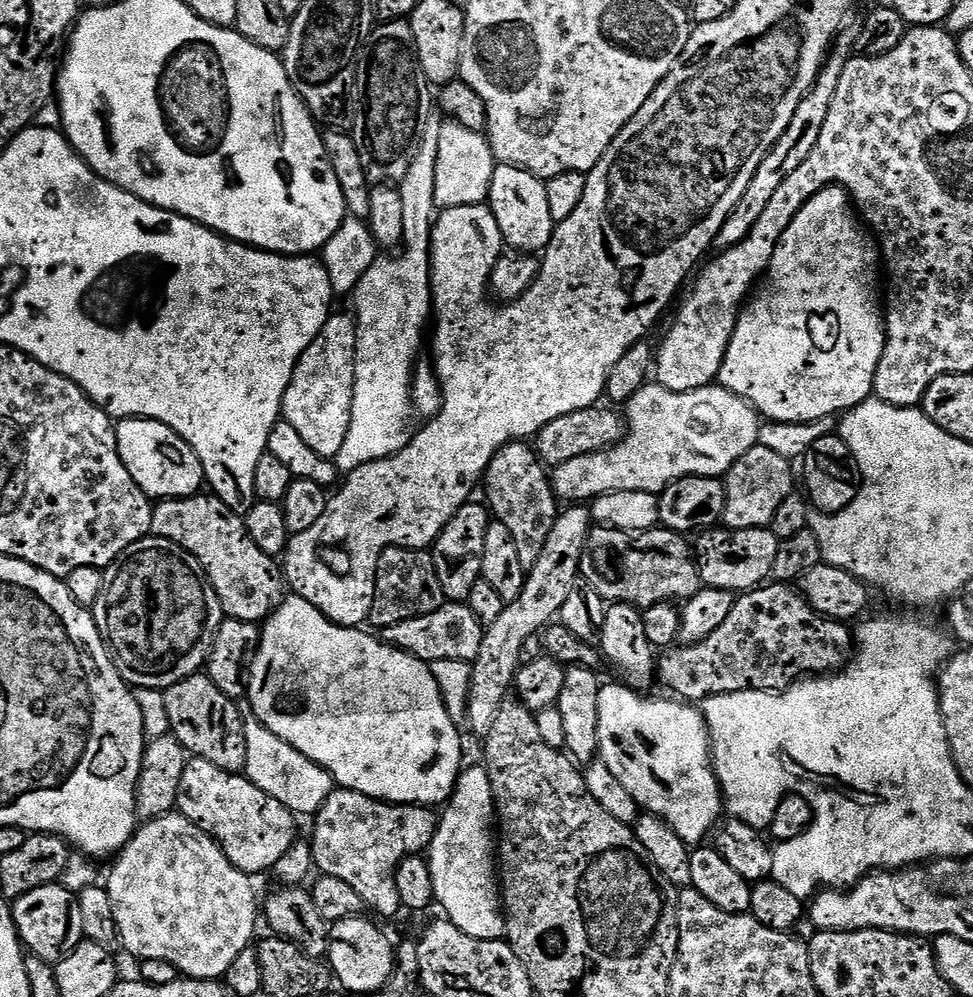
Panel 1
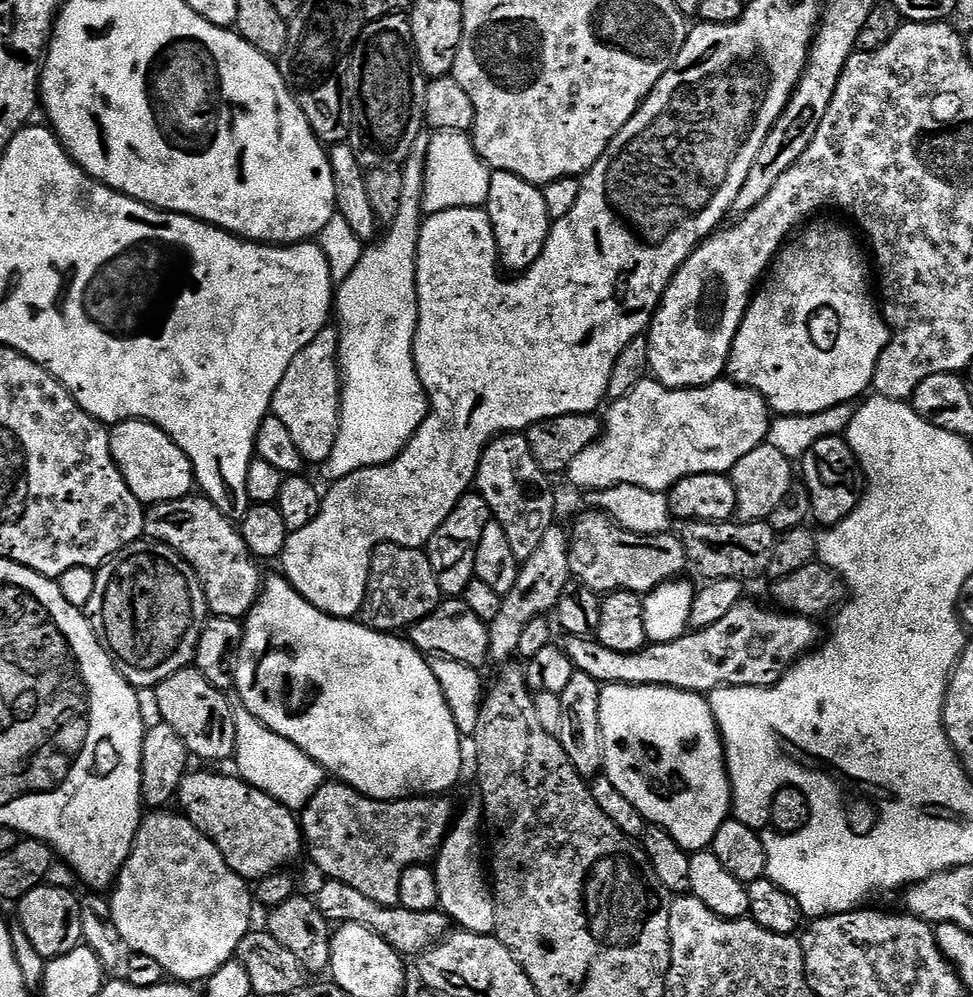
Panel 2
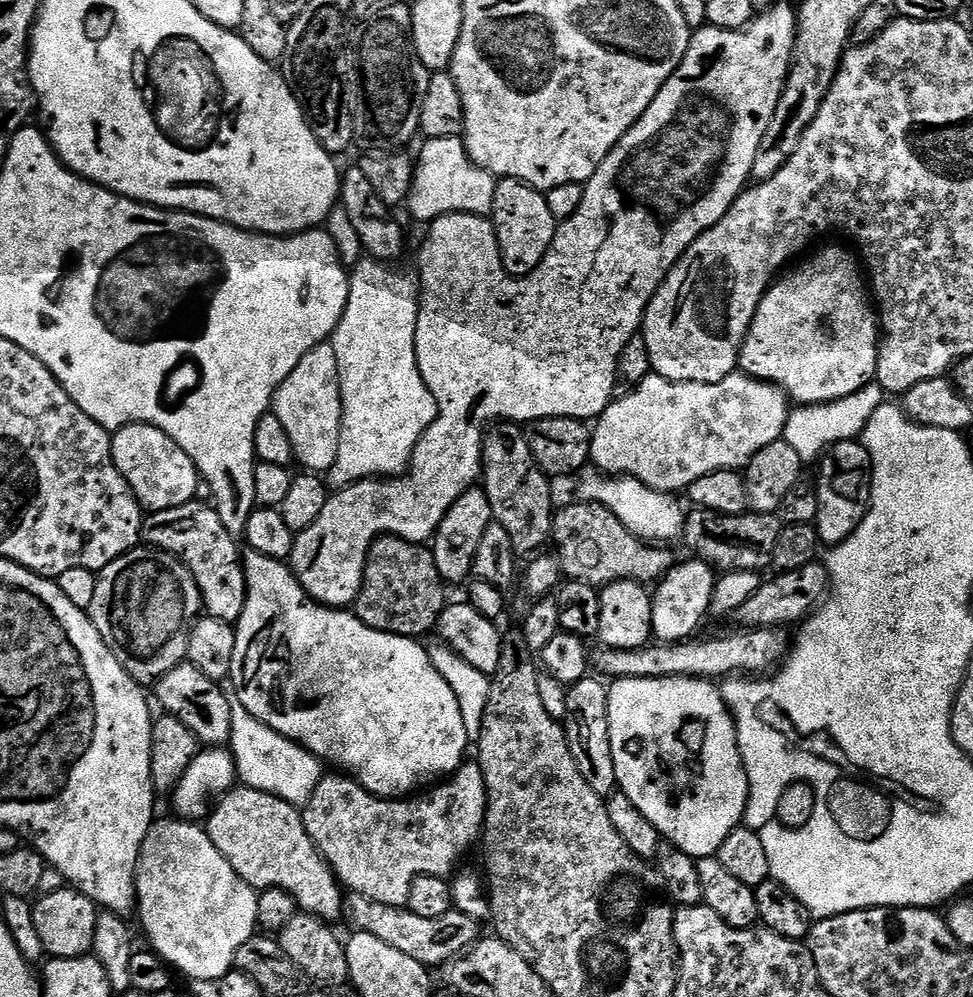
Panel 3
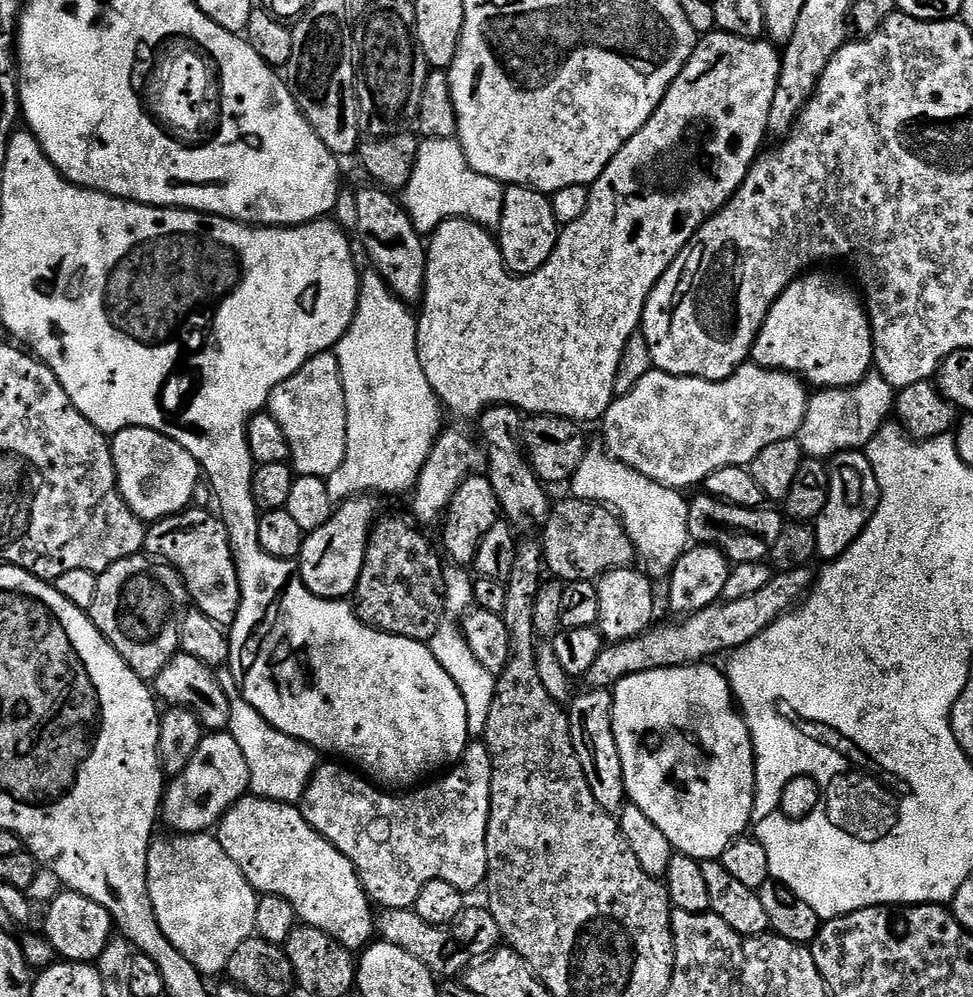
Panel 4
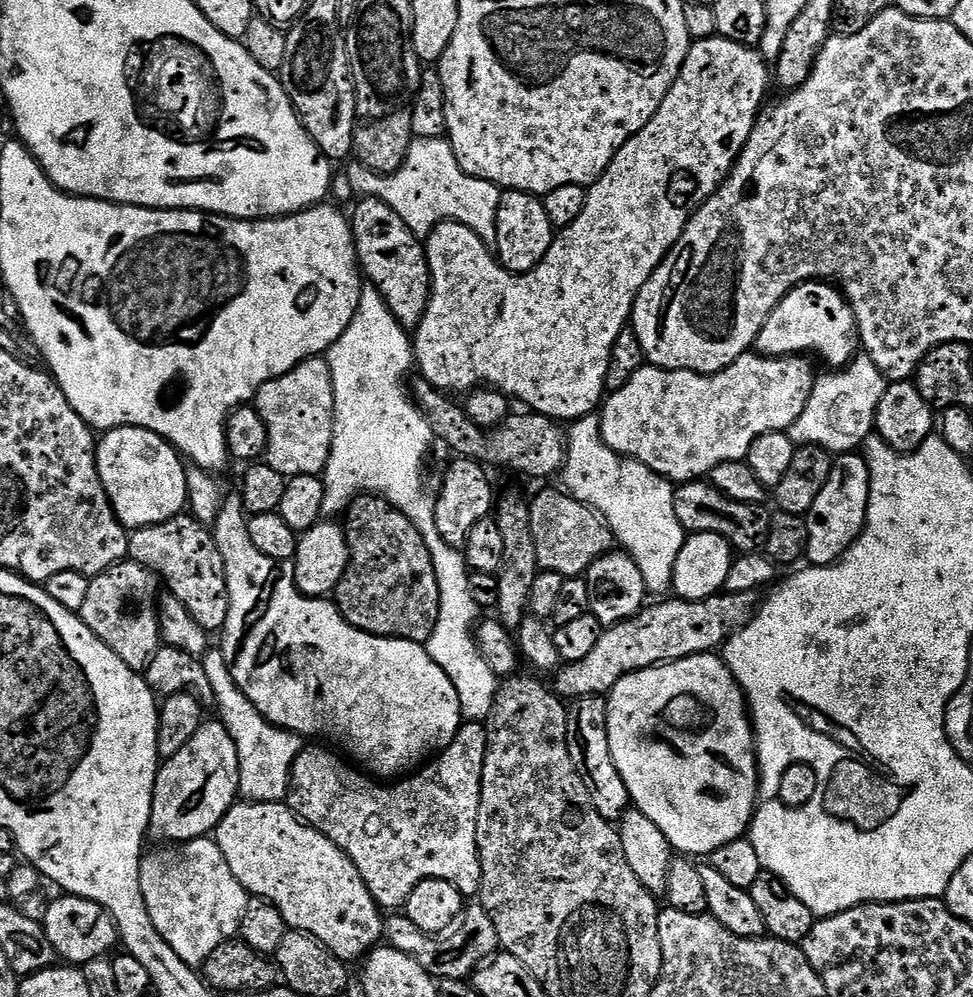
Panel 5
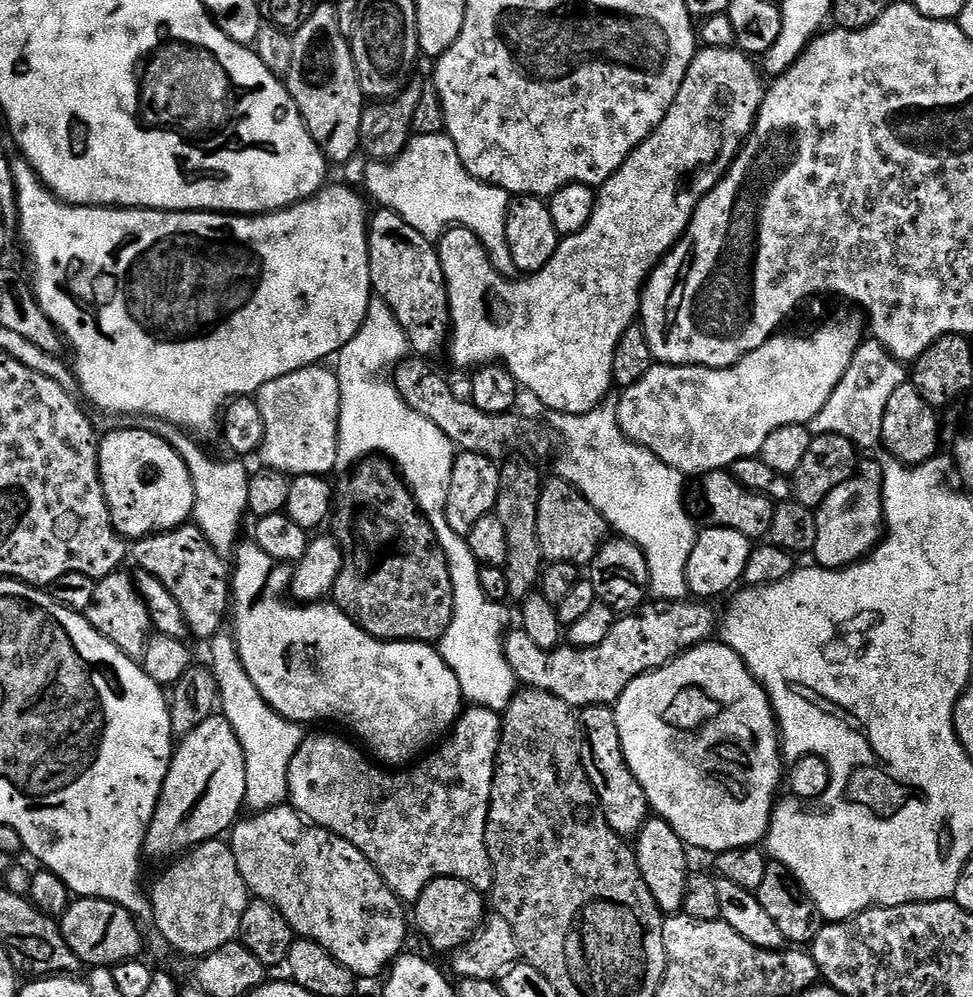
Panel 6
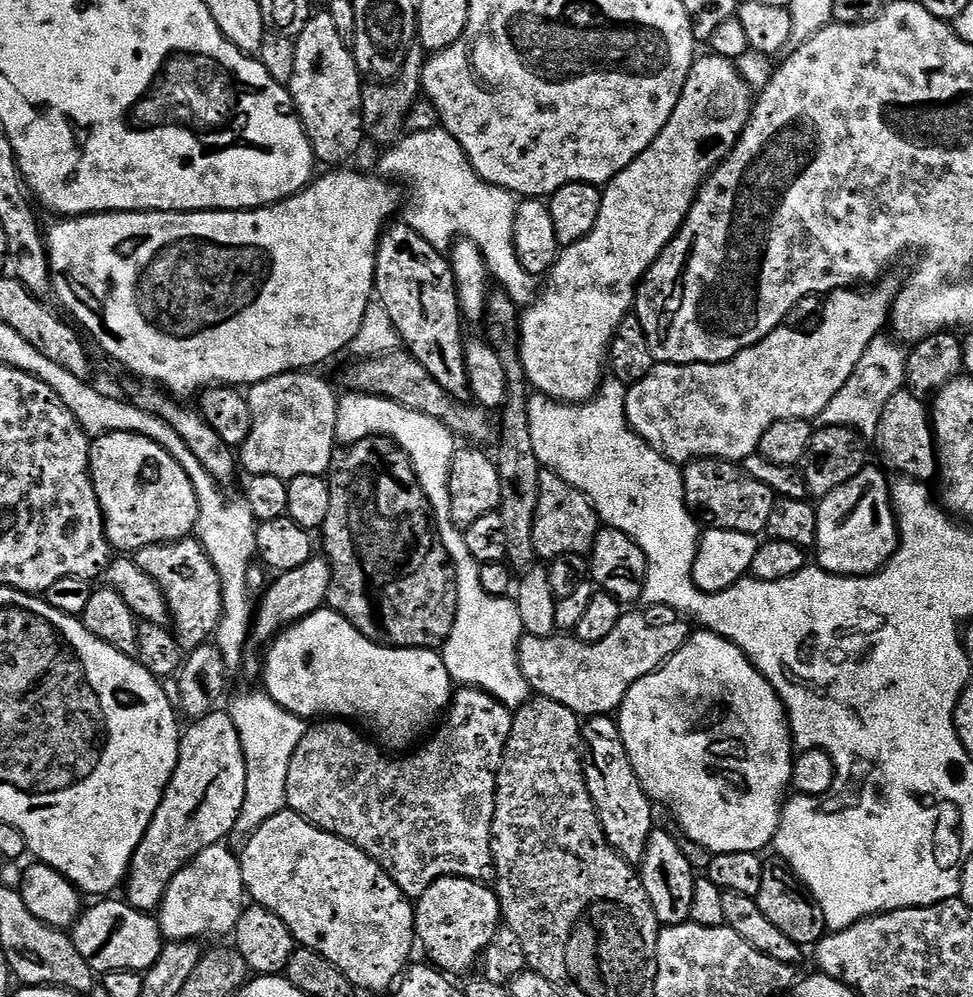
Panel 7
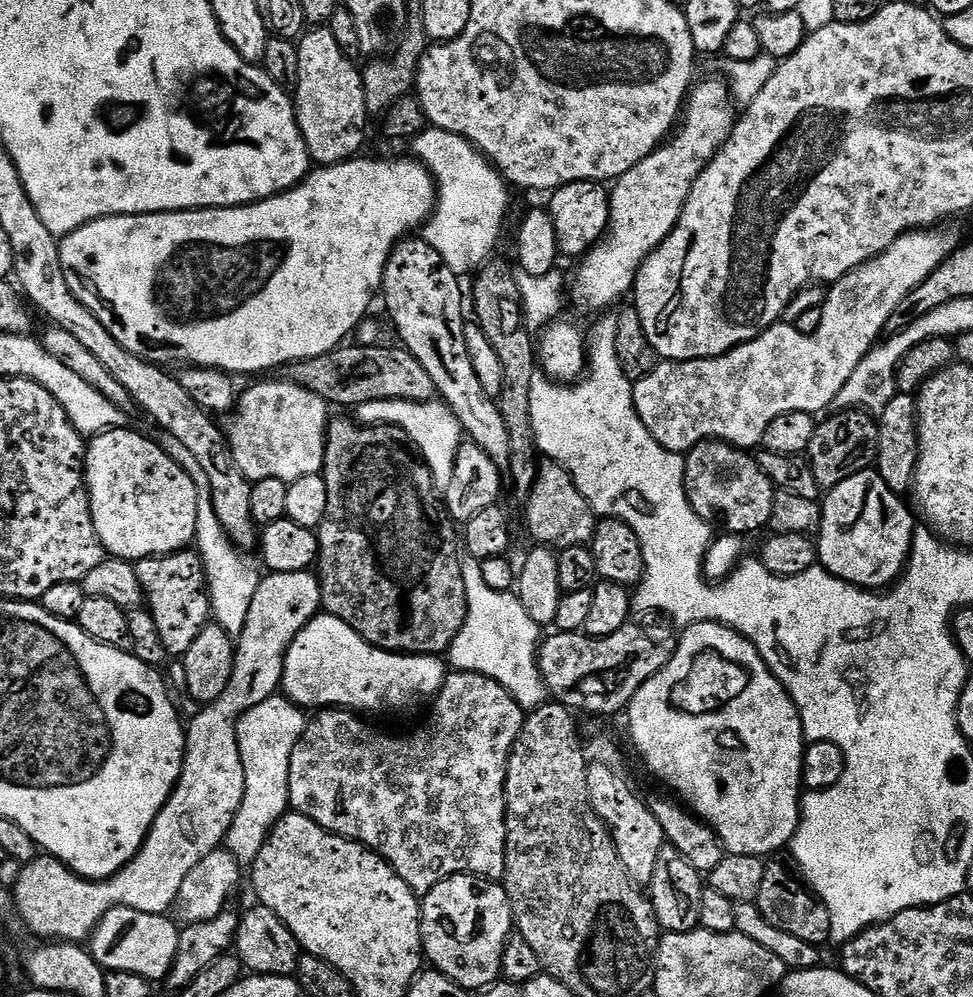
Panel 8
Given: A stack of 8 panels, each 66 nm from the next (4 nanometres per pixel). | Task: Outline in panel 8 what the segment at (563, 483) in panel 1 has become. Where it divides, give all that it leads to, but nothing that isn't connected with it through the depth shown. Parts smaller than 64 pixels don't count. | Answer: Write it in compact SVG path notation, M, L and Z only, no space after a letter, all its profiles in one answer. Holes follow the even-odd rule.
M913 230L902 234L884 252L837 280L827 289L828 297L820 308L820 325L813 332L799 332L791 323L777 322L752 340L720 356L657 363L653 372L633 383L632 397L638 418L642 418L646 430L661 448L684 454L695 444L709 438L723 440L736 448L752 450L760 444L761 434L774 418L790 412L820 414L831 409L835 396L855 367L881 339L880 330L888 319L898 312L906 297L952 253L954 241L946 233L936 231L940 230Z

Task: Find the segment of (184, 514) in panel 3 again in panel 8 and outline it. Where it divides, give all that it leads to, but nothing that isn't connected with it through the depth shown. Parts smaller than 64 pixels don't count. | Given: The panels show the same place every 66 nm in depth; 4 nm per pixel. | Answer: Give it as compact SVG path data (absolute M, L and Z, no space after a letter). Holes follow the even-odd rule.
M185 550L183 552L172 552L168 556L147 556L145 560L137 560L134 564L138 582L140 583L141 590L144 591L144 604L146 611L152 616L154 626L158 628L158 638L162 640L162 646L165 653L169 657L176 656L176 658L183 658L186 650L190 650L190 642L194 642L194 638L198 636L200 631L210 622L210 601L208 598L208 582L204 579L204 564L200 561L200 554L195 550Z

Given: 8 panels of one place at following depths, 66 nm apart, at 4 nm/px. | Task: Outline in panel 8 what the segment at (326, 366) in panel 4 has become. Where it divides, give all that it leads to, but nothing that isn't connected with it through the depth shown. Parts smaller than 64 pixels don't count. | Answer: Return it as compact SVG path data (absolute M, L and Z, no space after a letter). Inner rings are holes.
M287 378L268 380L245 392L243 389L236 401L236 417L226 428L226 443L232 449L238 470L249 482L266 478L291 482L317 475L323 466L328 411L327 400Z

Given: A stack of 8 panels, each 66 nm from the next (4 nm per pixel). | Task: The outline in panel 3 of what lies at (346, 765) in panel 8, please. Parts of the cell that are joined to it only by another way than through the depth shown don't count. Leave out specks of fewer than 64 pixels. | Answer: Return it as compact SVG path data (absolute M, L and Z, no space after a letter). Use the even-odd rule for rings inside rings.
M465 762L457 772L437 783L431 790L407 798L376 796L373 792L367 792L355 778L347 774L339 775L321 775L314 794L303 805L302 815L316 849L331 865L345 889L386 906L405 907L410 886L419 876L451 877L457 871L456 863L471 850L475 840L477 843L481 839L484 815L488 809L488 791L479 763Z

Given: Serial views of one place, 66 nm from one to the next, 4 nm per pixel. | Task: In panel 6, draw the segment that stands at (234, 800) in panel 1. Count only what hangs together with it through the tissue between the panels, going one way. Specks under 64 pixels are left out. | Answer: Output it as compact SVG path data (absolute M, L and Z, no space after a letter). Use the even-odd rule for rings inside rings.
M291 806L272 808L249 817L249 820L241 819L230 832L230 847L249 893L274 905L286 922L290 922L297 937L318 942L358 978L383 977L393 960L405 951L404 939L408 936L410 920L404 917L405 905L388 889L366 854L342 837L305 820Z

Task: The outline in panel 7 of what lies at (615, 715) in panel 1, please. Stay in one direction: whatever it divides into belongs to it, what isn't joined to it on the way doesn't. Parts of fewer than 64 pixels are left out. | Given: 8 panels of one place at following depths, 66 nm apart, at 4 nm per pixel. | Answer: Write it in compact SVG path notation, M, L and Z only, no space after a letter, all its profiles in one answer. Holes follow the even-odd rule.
M696 630L689 635L687 642L665 664L646 678L636 680L634 686L626 694L618 709L618 723L622 742L626 746L626 754L630 758L630 766L634 766L634 774L648 795L649 800L657 805L665 804L672 811L674 819L680 823L680 828L687 839L698 846L707 848L709 853L718 852L759 852L771 845L776 838L782 817L780 807L784 804L784 791L789 791L792 783L792 765L794 763L794 745L792 732L788 729L788 712L779 694L770 686L770 682L752 664L752 660L738 645L707 630Z

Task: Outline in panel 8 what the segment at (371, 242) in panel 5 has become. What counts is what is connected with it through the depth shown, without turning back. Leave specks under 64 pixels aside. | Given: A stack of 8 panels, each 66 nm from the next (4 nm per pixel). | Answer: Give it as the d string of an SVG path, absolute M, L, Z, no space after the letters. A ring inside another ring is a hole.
M412 239L401 240L384 264L384 304L400 335L399 343L407 352L414 354L418 362L422 362L422 370L430 374L437 397L455 414L463 435L486 450L497 469L507 469L510 458L509 435L506 434L502 414L498 414L495 399L485 394L478 376L474 374L472 357L468 355L468 344L464 340L466 296L460 293L461 277L451 272L438 251L425 240Z

